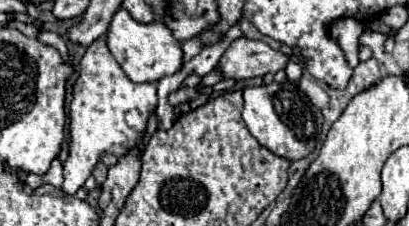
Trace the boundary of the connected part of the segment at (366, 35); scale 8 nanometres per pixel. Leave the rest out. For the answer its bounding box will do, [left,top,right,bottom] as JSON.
[360,31,388,61]

